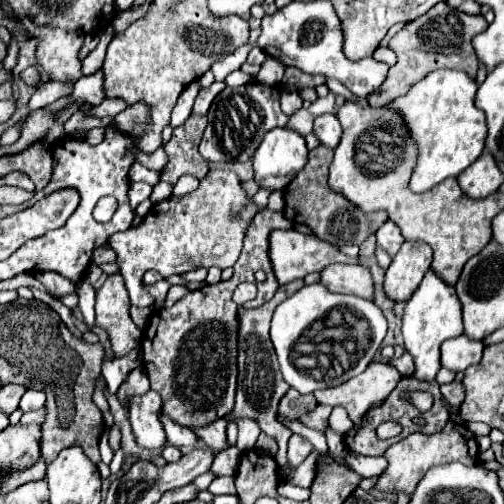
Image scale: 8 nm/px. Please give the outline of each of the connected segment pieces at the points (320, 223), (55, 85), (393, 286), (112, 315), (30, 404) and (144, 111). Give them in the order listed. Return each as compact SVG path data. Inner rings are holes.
M322 144L314 150L310 150L308 164L284 190L284 202L286 202L284 216L288 220L292 220L294 224L310 226L318 238L328 240L332 244L340 244L340 246L342 244L362 244L366 240L366 236L374 234L388 220L388 216L386 216L386 212L364 214L354 204L350 204L346 198L342 198L340 194L334 194L330 190L328 168L330 168L332 156L334 156L334 152Z
M44 82L36 88L36 92L30 96L28 110L34 112L36 108L42 108L44 104L50 104L58 98L64 98L72 92L72 84L60 84L60 82Z
M404 242L392 258L384 278L384 292L392 302L406 302L420 286L432 264L432 248L426 242Z
M120 274L108 276L96 290L96 324L106 330L118 358L140 346L144 332L130 318L130 300Z
M26 390L26 394L22 396L22 400L20 400L20 410L22 412L30 412L30 410L38 410L38 408L42 408L44 406L44 400L46 400L46 396L42 394L42 392L36 392L36 390Z
M138 102L118 114L114 119L114 124L122 132L126 132L134 138L135 135L144 131L146 125L150 123L148 110L149 107L144 102Z

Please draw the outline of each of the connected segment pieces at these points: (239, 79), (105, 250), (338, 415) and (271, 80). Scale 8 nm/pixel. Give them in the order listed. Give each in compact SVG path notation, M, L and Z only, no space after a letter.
M236 70L226 77L226 85L231 88L237 88L241 85L246 85L250 82L251 76L240 70Z
M102 246L102 248L96 248L94 250L94 260L92 260L96 266L102 266L106 262L116 262L116 256L114 256L114 250L110 246Z
M334 408L332 414L330 414L330 418L328 418L328 424L330 424L330 428L332 428L336 434L340 434L340 436L346 436L348 430L354 428L354 424L352 424L352 420L348 418L348 414L346 414L344 408Z
M266 56L266 60L260 66L260 72L258 72L258 82L268 84L268 86L278 84L282 80L282 76L284 76L284 68L286 66L282 66L280 60L274 60L274 58Z

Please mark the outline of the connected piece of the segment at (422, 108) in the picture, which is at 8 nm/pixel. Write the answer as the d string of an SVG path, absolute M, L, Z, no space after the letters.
M434 70L404 98L386 104L386 108L396 112L406 122L406 128L418 148L418 158L410 180L414 192L428 192L446 178L458 176L482 154L486 140L486 118L474 106L476 90L476 82L460 70Z

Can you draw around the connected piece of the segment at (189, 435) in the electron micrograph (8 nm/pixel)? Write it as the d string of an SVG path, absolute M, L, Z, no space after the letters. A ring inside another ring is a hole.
M160 414L160 418L162 418L164 430L166 430L166 436L168 436L168 444L174 444L178 448L188 448L188 450L198 448L200 440L198 440L198 436L194 436L194 432L190 428L182 428L162 414Z

